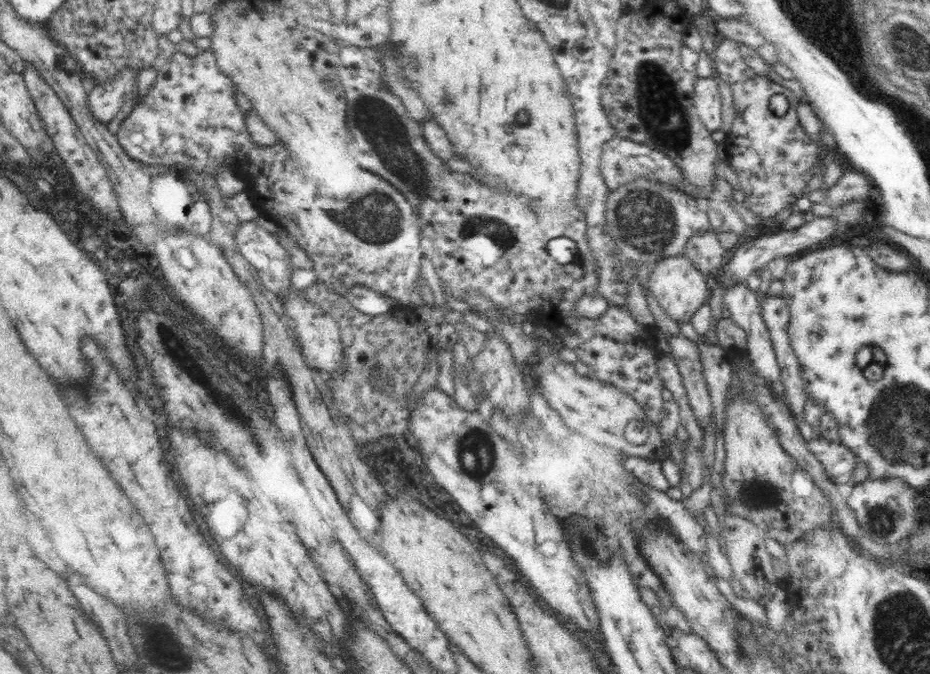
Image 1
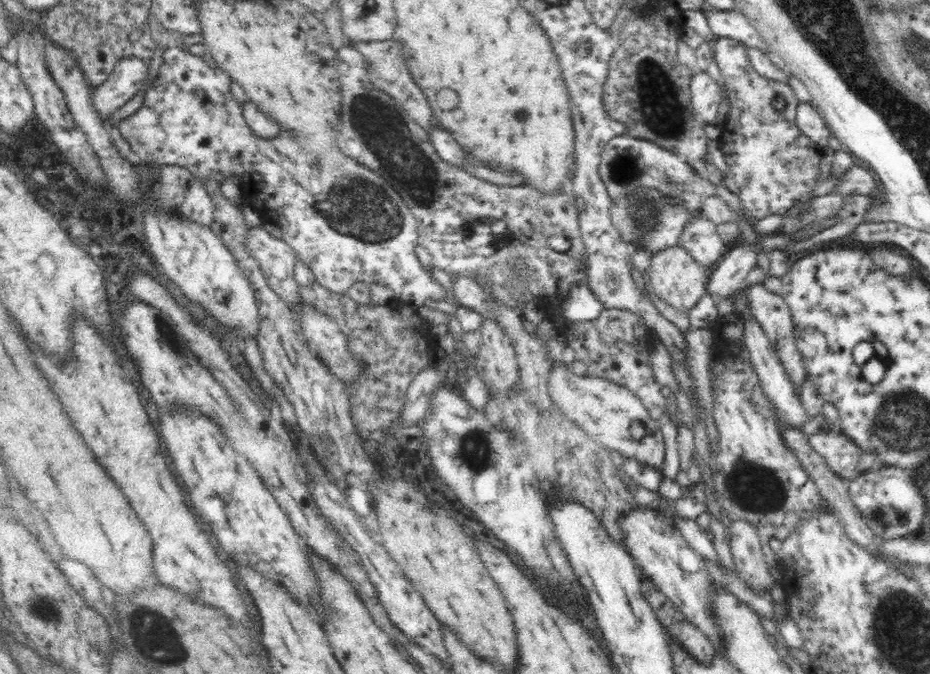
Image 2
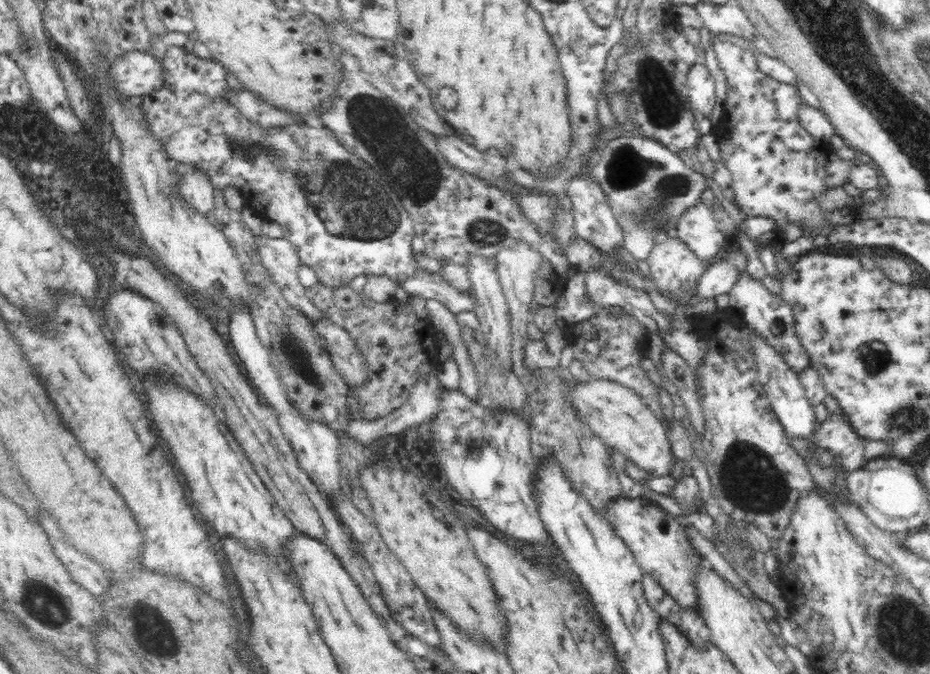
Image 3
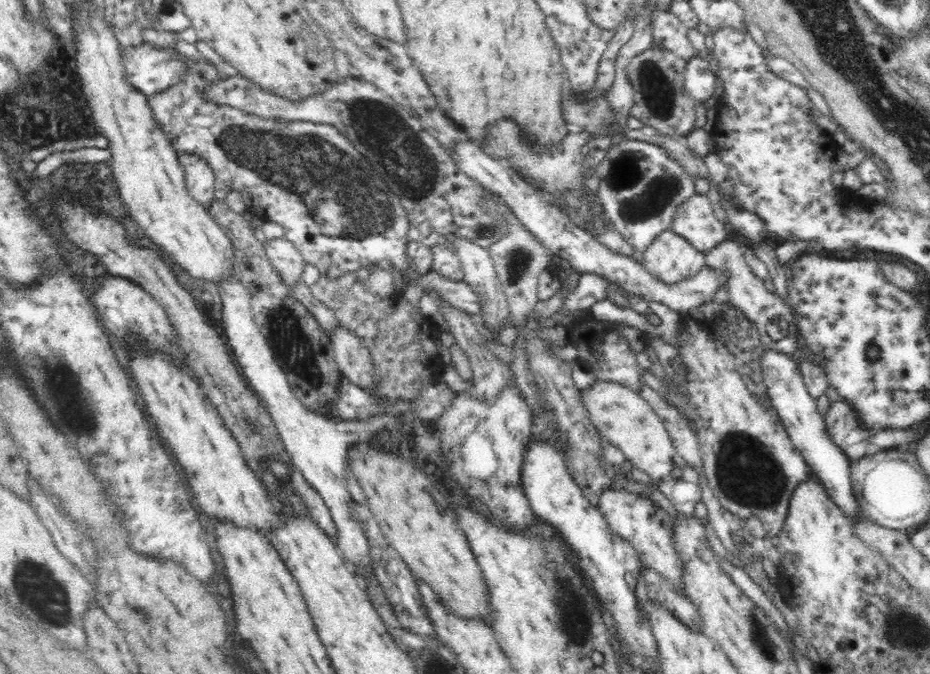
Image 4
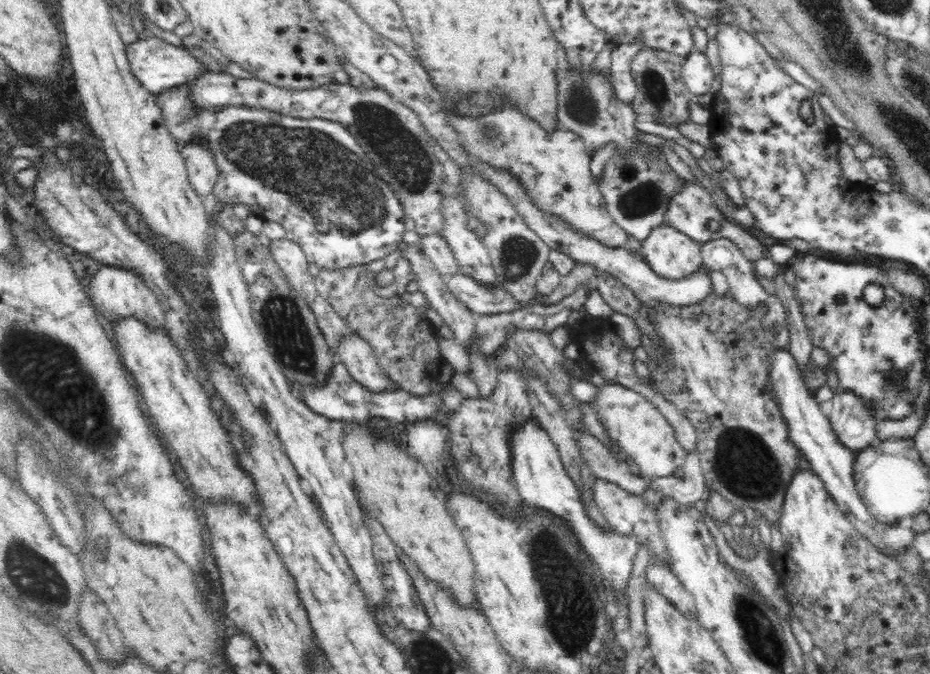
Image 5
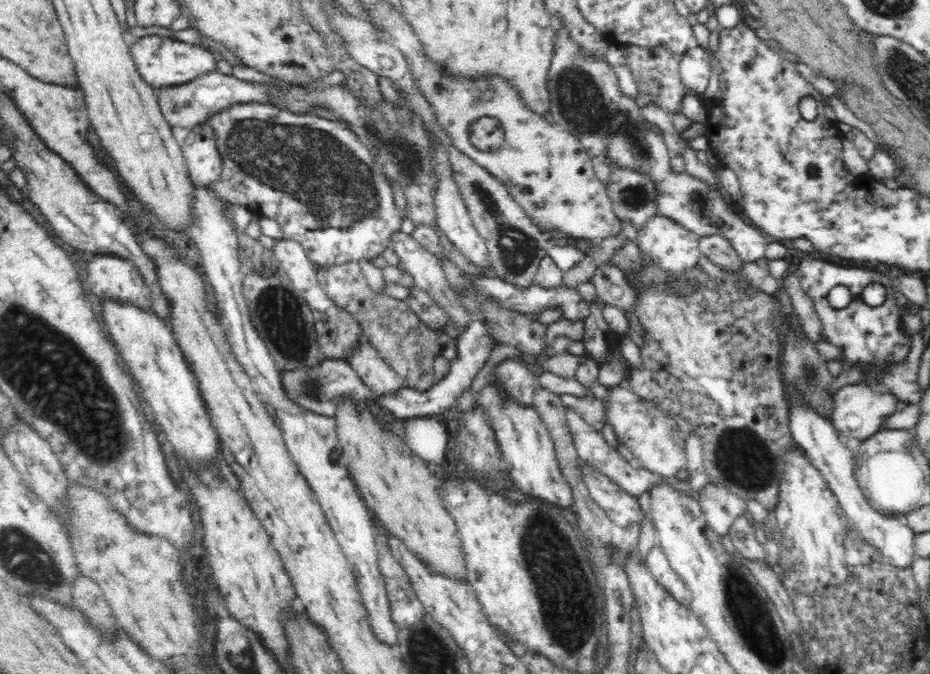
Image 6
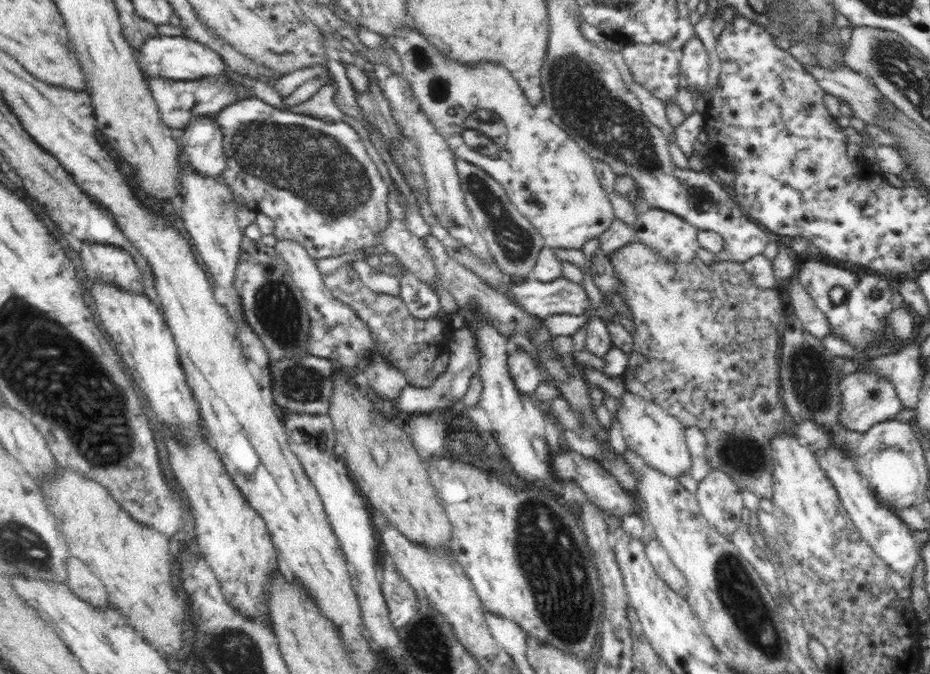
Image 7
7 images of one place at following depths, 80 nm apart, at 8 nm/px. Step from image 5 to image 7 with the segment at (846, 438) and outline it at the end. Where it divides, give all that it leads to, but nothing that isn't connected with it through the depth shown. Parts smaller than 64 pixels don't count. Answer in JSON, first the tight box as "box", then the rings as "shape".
{"box":[839,366,903,433],"shape":[[[858,366],[854,374],[847,375],[841,380],[840,393],[842,393],[842,400],[839,419],[842,426],[852,432],[864,433],[878,422],[895,418],[903,409],[902,401],[898,398],[894,385],[888,379],[876,375],[874,371],[863,366]]]}

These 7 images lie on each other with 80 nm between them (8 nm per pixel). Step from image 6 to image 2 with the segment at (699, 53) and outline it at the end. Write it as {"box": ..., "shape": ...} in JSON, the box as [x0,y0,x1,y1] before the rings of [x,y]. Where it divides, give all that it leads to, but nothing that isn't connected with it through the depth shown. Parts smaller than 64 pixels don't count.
{"box":[689,70,723,124],"shape":[[[706,70],[694,71],[689,82],[690,102],[695,118],[702,124],[720,124],[723,109],[720,104],[718,83],[706,73]]]}

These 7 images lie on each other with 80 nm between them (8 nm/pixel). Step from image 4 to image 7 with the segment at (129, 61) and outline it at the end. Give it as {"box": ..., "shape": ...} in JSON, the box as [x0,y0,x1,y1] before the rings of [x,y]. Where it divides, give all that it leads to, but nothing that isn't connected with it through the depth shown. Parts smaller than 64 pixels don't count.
{"box":[135,35,230,81],"shape":[[[160,35],[148,38],[148,41],[142,44],[142,48],[135,51],[139,67],[147,76],[159,76],[159,78],[178,81],[198,80],[204,77],[230,79],[226,74],[229,69],[227,64],[215,50],[184,36],[170,37]]]}

